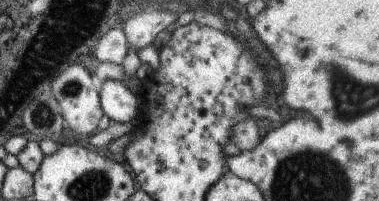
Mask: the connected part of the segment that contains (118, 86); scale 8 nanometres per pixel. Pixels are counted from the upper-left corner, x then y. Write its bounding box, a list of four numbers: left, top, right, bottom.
[98,79,137,122]

